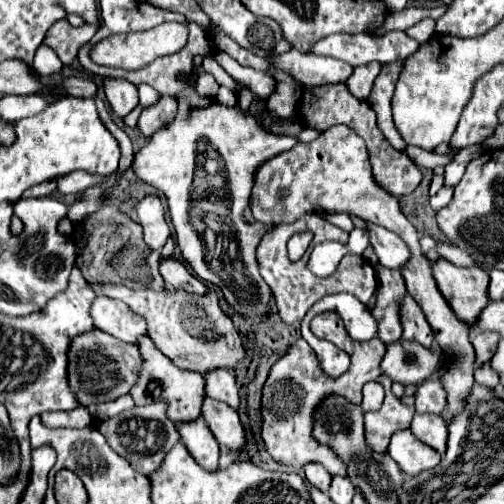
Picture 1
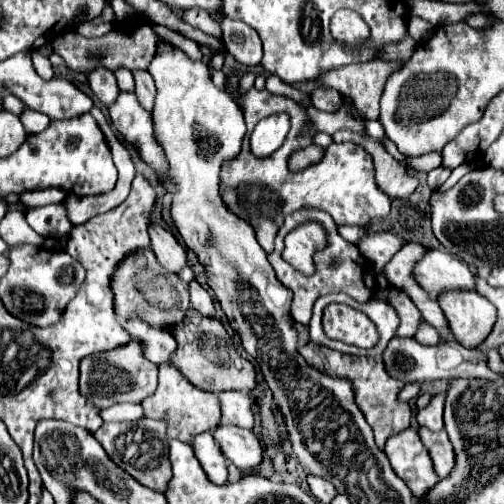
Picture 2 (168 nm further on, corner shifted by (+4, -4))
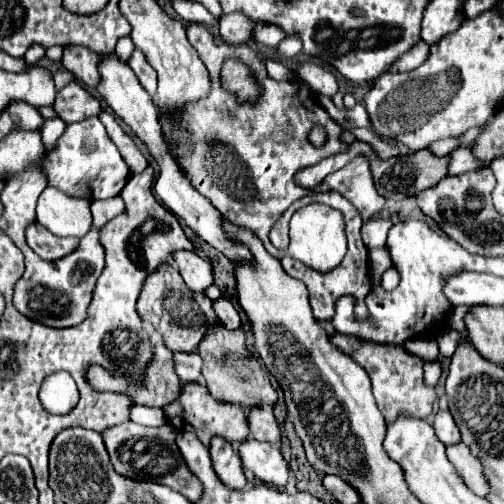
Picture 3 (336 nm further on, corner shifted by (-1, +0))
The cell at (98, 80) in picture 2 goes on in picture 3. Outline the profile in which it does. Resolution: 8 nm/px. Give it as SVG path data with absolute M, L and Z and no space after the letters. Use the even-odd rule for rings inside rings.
M66 45L60 59L62 67L82 79L82 83L88 87L96 87L100 81L98 61L100 55L92 53L92 49L84 49L82 45Z

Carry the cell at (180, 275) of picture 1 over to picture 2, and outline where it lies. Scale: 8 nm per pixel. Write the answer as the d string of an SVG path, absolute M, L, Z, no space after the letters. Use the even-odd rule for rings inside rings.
M197 281L189 283L189 297L191 297L193 309L197 309L203 315L215 315L215 305L213 305L211 295Z

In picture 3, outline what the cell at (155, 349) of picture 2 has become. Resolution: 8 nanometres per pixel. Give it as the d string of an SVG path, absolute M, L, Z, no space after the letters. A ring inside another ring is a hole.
M174 353L176 373L184 383L204 383L202 379L202 359L198 353Z

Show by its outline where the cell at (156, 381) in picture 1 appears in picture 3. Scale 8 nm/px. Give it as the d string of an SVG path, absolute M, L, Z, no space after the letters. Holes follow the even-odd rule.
M186 383L182 393L180 393L180 399L174 401L172 405L164 407L164 413L166 413L166 419L168 423L178 429L178 431L184 431L184 425L190 425L190 429L196 433L196 437L206 445L210 447L210 441L214 435L218 437L224 437L226 441L230 443L242 443L250 437L250 429L248 429L248 415L244 413L242 407L238 405L230 405L230 403L220 403L216 399L210 397L208 389L204 385L198 385L198 383Z

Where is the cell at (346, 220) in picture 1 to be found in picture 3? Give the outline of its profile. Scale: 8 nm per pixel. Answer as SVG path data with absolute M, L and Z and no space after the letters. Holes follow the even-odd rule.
M370 219L370 221L366 221L364 227L362 227L362 239L364 239L366 247L368 249L384 247L390 227L392 227L390 219Z

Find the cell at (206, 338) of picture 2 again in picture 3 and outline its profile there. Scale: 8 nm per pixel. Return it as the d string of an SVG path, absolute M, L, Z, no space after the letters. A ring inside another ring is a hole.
M216 325L208 331L204 341L198 347L200 357L204 359L202 375L206 379L206 387L212 393L214 399L224 403L236 403L244 405L248 409L270 405L274 407L278 403L278 393L270 383L270 373L264 369L264 365L246 349L246 335L242 329L228 331L224 325Z

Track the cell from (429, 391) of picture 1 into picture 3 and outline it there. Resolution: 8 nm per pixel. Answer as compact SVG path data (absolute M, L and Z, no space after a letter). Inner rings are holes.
M438 411L438 413L436 413L434 429L436 429L438 439L440 439L444 445L456 445L456 443L460 443L458 427L456 427L456 423L454 423L454 419L452 419L452 415L450 415L448 411Z

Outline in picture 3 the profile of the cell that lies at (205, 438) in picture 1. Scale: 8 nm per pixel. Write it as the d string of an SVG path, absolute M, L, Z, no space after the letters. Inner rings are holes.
M214 437L210 455L212 455L214 471L220 477L220 481L230 489L242 491L246 487L246 477L244 477L242 461L240 461L238 453L232 449L232 445L228 441L224 441L222 437Z

